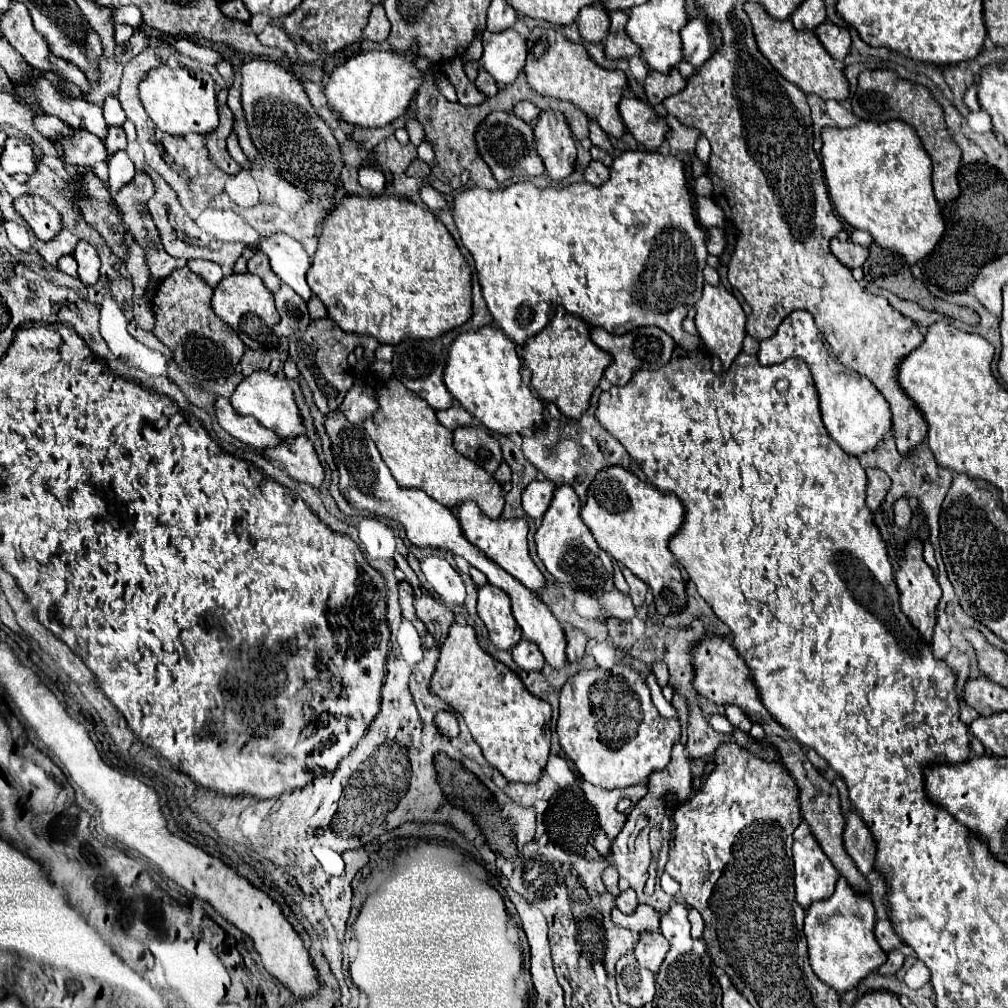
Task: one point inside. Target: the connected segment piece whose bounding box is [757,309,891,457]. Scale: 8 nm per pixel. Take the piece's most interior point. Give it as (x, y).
(856, 415)

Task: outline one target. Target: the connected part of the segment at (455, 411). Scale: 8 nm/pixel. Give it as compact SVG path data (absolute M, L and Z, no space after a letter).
M449 407L449 409L443 409L443 411L437 411L437 419L443 427L447 429L457 429L457 427L469 427L473 425L473 417L469 415L469 411L465 411L463 407Z

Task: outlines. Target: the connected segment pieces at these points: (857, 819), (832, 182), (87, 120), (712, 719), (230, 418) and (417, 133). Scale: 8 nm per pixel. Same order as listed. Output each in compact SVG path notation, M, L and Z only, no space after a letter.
M855 809L847 817L843 839L845 839L845 849L855 861L857 869L863 875L873 873L875 871L875 839Z
M859 121L849 129L825 127L821 133L821 165L825 173L825 185L829 199L839 213L839 217L853 229L869 231L873 241L883 247L903 255L909 263L927 257L945 231L941 207L933 195L931 187L931 159L923 151L921 141L913 127L903 121Z
M45 77L33 79L37 83L37 103L41 103L41 111L53 117L59 117L71 129L87 129L95 133L99 139L105 139L107 125L103 119L103 109L85 101L61 95L57 87L53 87Z
M721 713L709 715L709 725L711 725L711 727L715 727L715 731L717 731L717 733L725 733L725 735L733 733L733 725L731 725L731 723L729 723L729 719L727 719L725 715L721 715Z
M215 397L213 407L215 407L215 417L217 417L221 429L227 431L231 437L243 441L249 447L263 449L263 447L273 447L283 441L273 431L261 427L253 417L239 415L231 407L229 399L225 399L225 397Z
M417 117L407 119L405 129L407 129L407 133L409 133L409 137L411 137L411 143L413 143L413 145L419 145L419 143L423 141L425 131L423 131L423 127L421 127L421 123L419 123L419 119L417 119Z

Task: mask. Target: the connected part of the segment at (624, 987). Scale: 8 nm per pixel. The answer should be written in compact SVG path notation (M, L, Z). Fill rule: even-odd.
M627 953L617 961L617 989L621 1003L643 1007L653 1001L655 977L649 969L637 963L633 953Z

